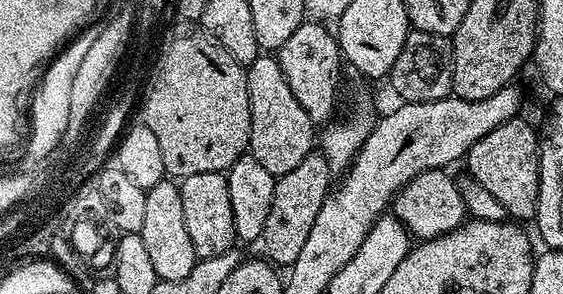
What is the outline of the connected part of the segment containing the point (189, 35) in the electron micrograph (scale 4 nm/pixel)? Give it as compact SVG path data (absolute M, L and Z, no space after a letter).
M176 22L176 25L160 40L160 53L152 64L152 73L148 76L148 85L144 88L144 105L141 106L142 123L153 132L154 139L158 142L162 154L162 166L165 173L172 178L183 178L190 174L210 174L211 172L227 173L234 166L239 156L249 151L248 139L250 138L250 98L248 97L248 74L245 65L237 62L227 50L216 43L203 28L192 22Z

